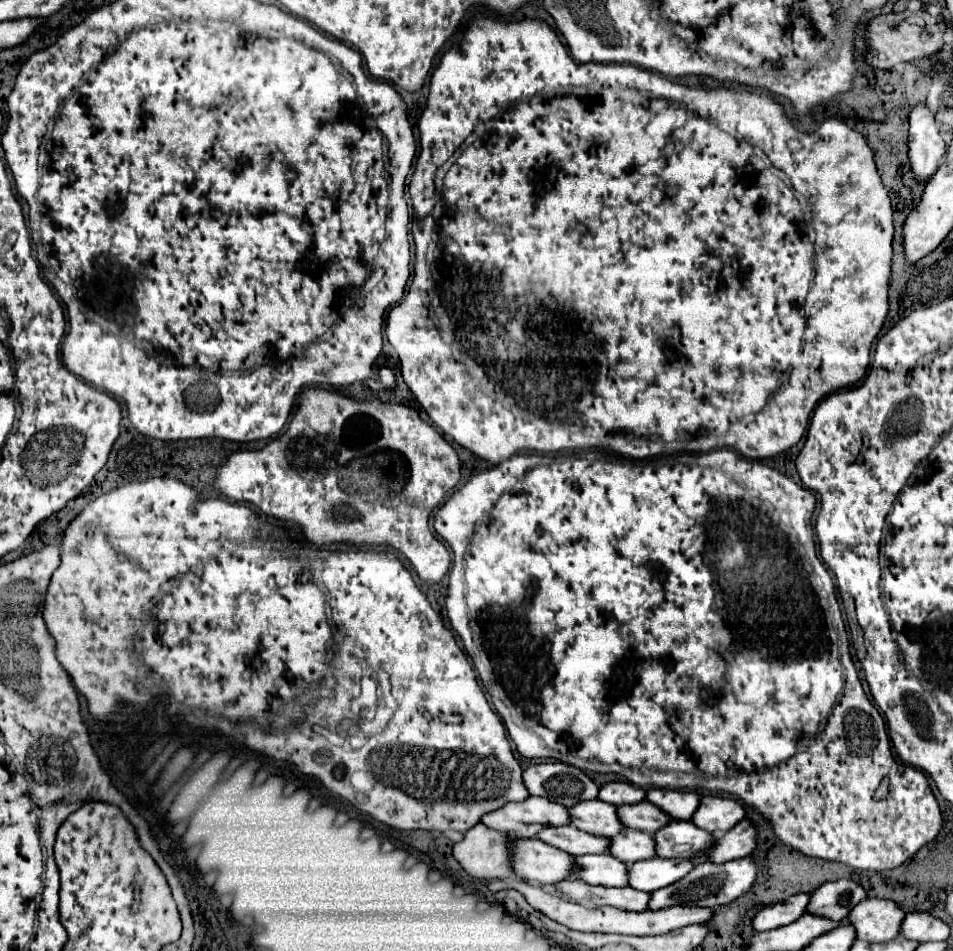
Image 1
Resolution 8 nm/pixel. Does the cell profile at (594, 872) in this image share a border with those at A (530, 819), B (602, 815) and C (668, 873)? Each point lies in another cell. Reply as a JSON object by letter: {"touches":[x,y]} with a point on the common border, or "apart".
{"A":"apart","B":"apart","C":{"touches":[627,875]}}

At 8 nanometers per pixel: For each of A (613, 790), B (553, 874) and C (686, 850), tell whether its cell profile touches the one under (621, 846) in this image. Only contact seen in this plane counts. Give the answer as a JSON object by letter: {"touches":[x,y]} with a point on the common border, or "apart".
{"A":"apart","B":"apart","C":{"touches":[654,845]}}

